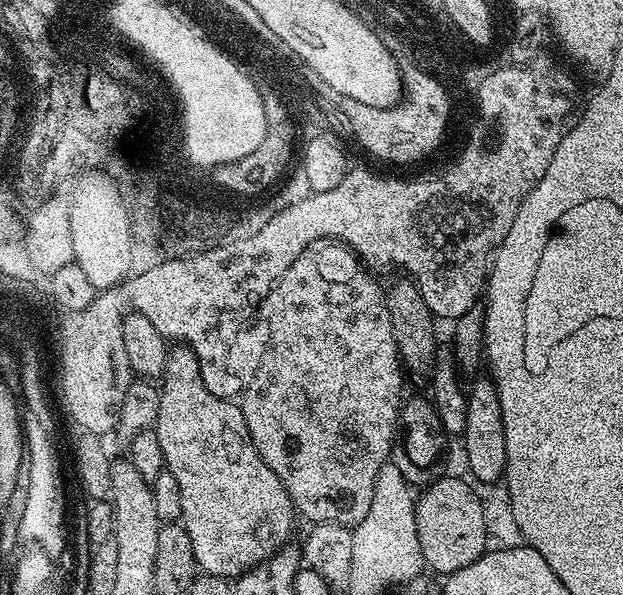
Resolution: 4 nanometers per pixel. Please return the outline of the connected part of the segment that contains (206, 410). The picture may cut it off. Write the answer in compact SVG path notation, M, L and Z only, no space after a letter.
M176 344L168 352L167 366L161 378L159 394L161 395L161 411L157 415L154 431L157 435L157 443L161 443L161 455L165 455L166 472L171 473L173 479L177 479L177 487L181 487L181 511L183 512L181 524L189 535L189 543L193 543L195 564L208 577L238 579L243 574L248 573L249 570L262 566L271 556L279 552L284 545L292 540L291 528L295 525L295 517L297 518L295 504L292 503L291 496L285 491L281 479L277 479L277 475L273 475L273 471L269 471L269 467L263 462L261 455L257 455L257 451L251 442L249 427L245 423L242 408L234 400L213 395L213 391L209 391L209 387L205 387L203 376L199 370L199 360L193 350L188 349L186 345Z

